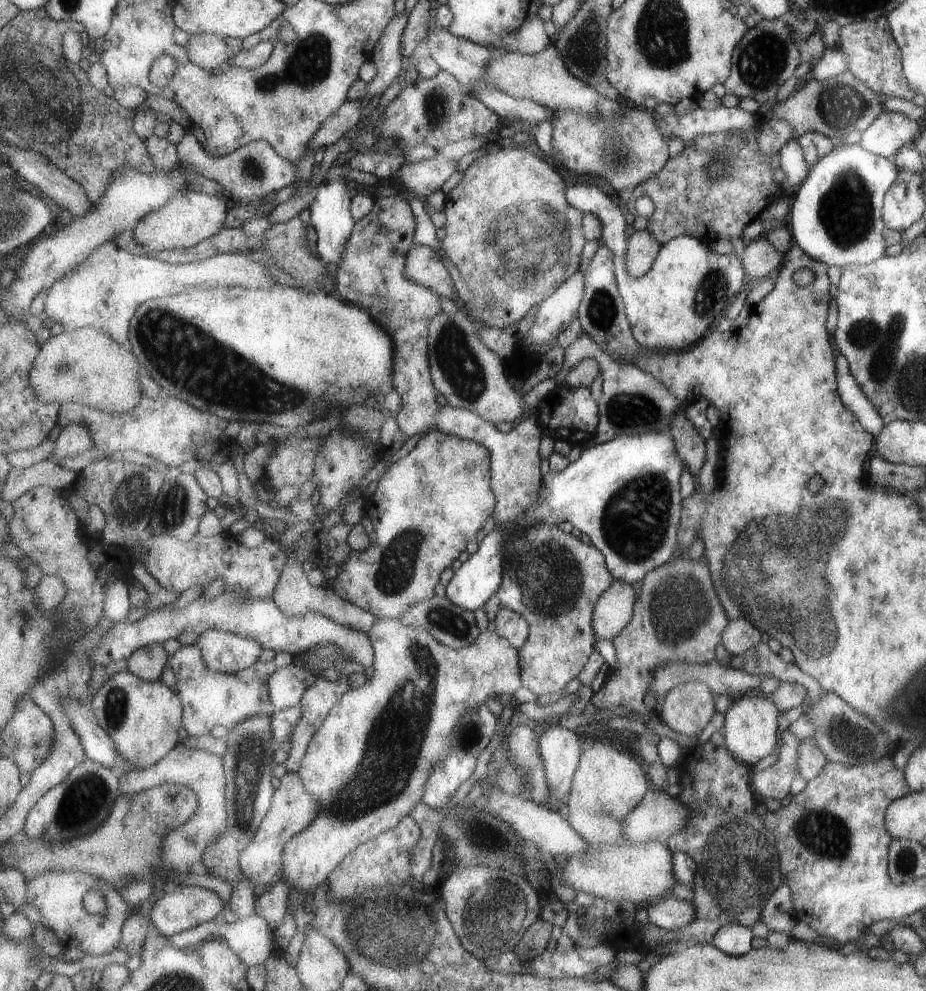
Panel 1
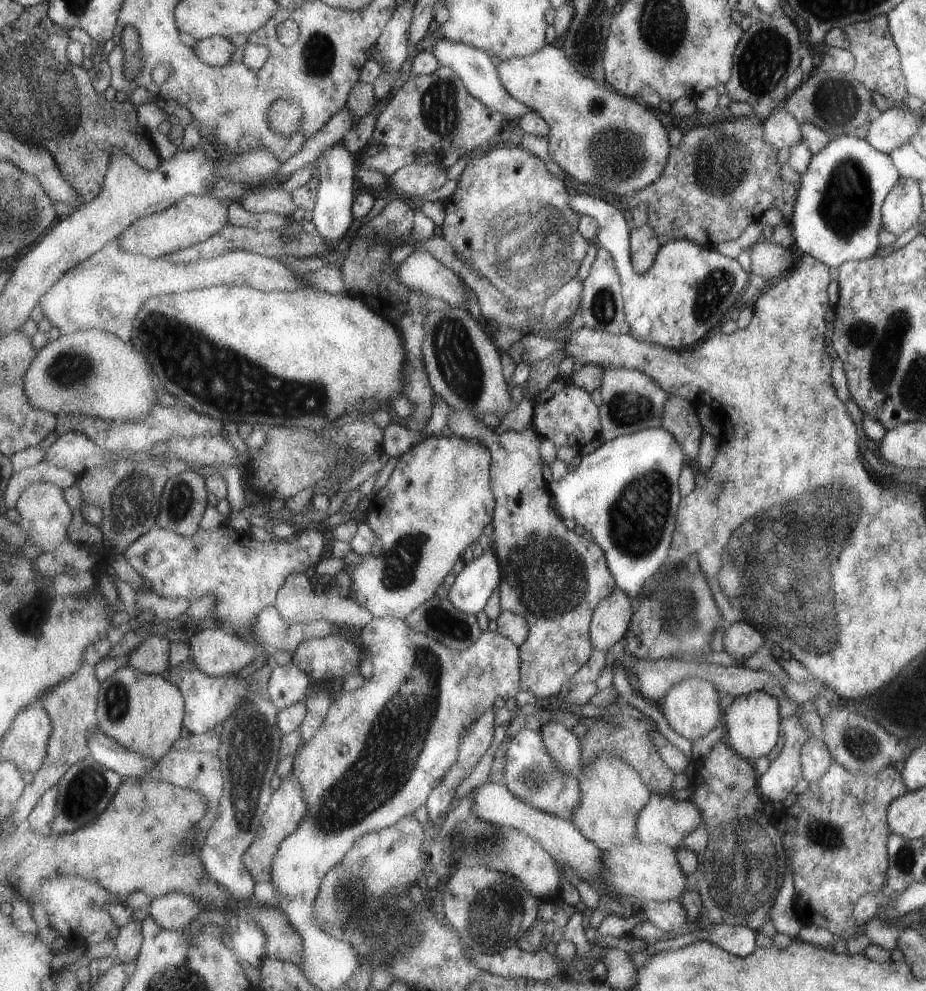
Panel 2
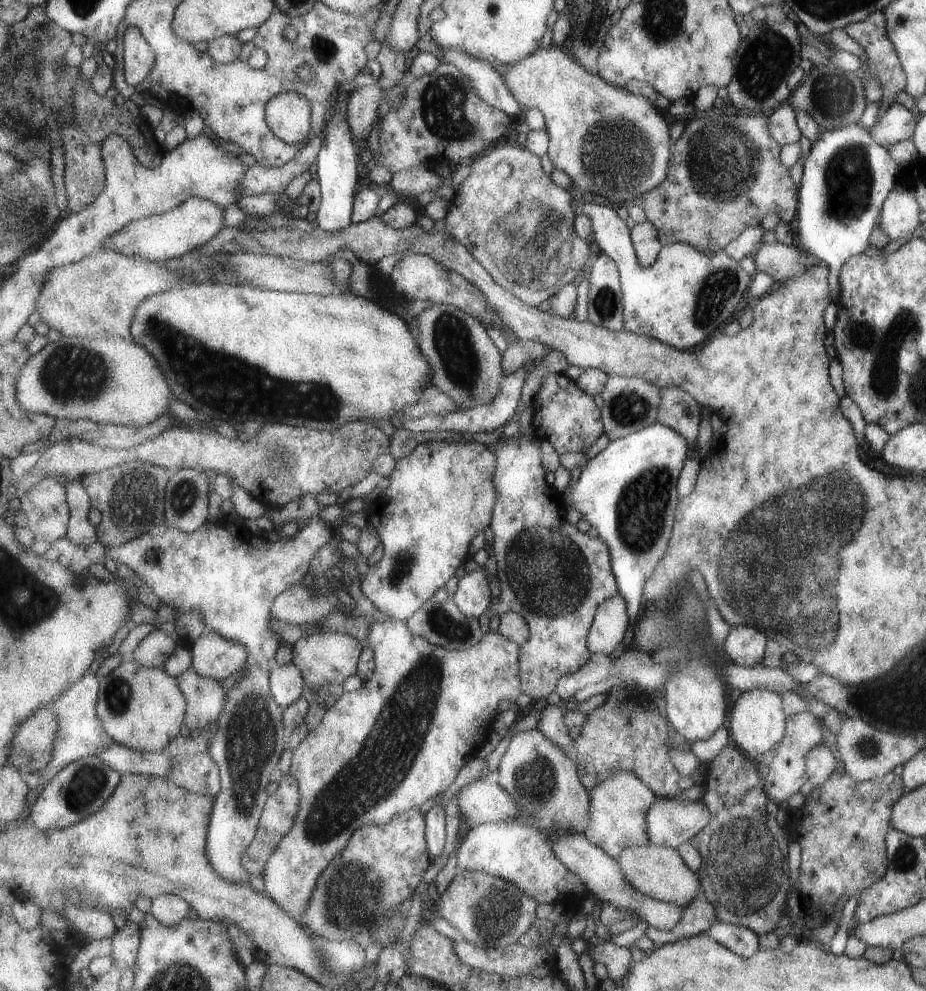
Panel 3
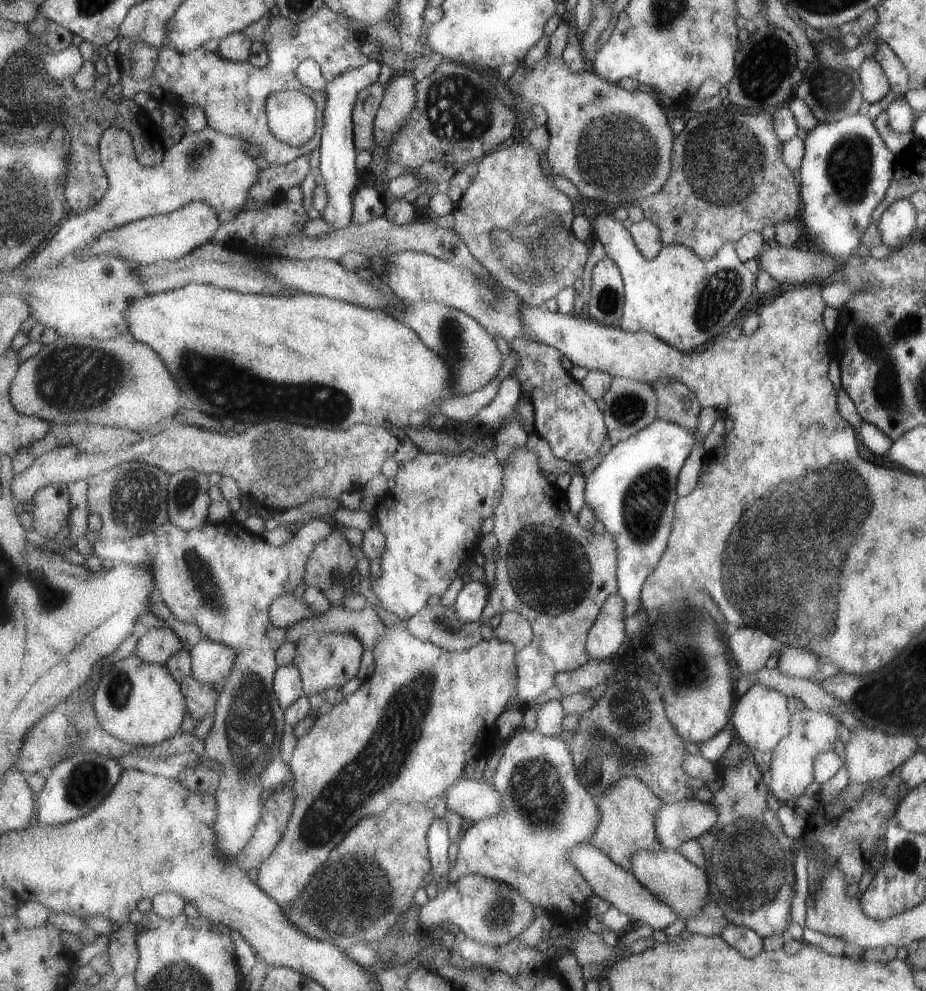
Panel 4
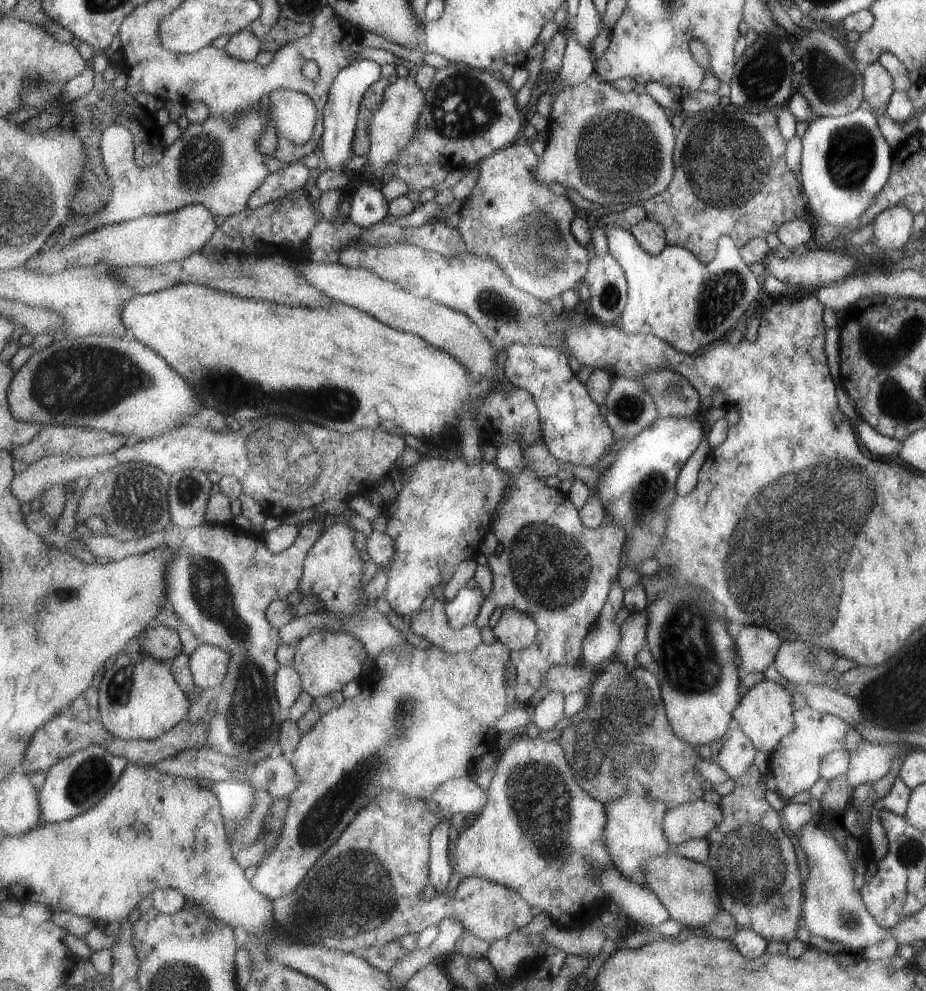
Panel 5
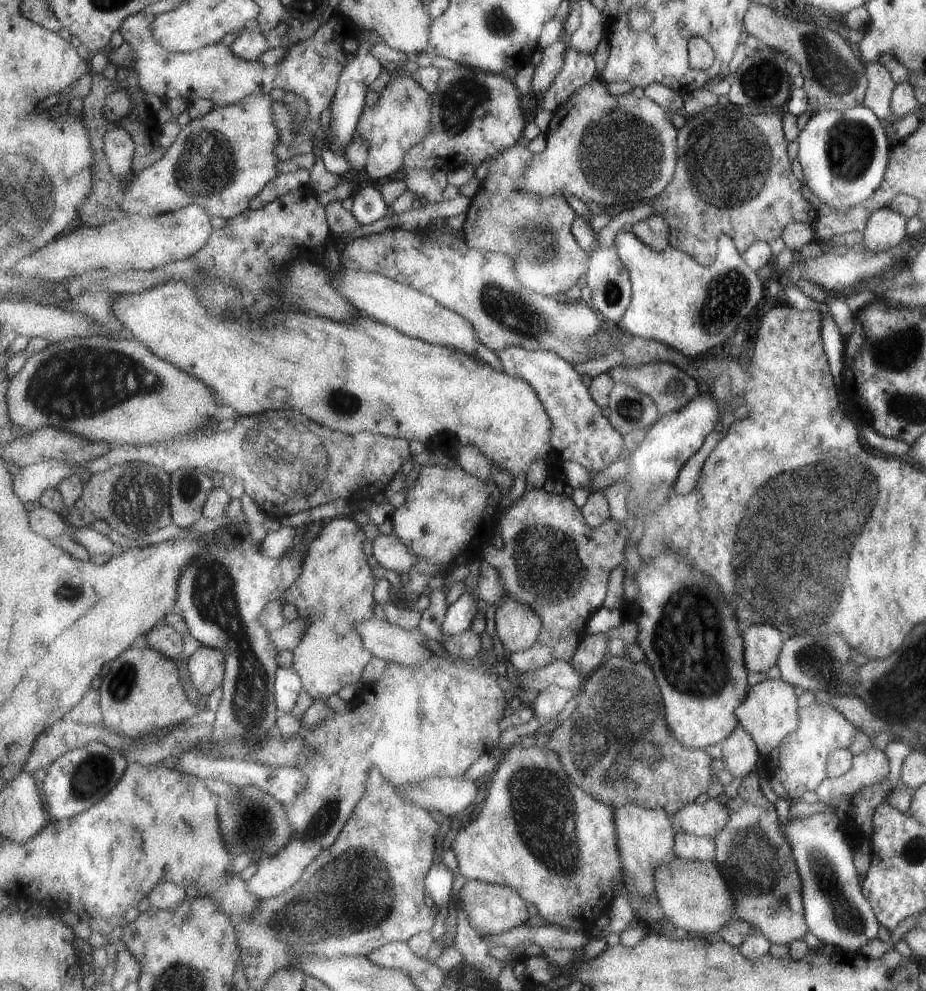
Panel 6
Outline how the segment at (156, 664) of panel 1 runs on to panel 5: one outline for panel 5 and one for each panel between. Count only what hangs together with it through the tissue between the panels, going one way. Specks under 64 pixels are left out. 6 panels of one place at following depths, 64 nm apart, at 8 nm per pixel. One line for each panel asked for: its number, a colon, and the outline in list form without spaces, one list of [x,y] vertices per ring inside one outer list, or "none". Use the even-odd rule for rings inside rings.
2: [[[153,636],[145,640],[129,656],[129,666],[143,674],[165,674],[169,670],[171,642],[165,636]]]
3: [[[163,630],[151,632],[141,640],[139,648],[133,654],[133,660],[145,668],[163,668],[167,658],[177,650],[177,640]]]
4: [[[171,626],[149,628],[141,634],[137,648],[135,648],[135,654],[149,664],[165,666],[167,660],[181,648],[183,648],[183,644],[181,644],[179,636],[171,630]]]
5: [[[149,626],[149,630],[145,630],[141,634],[141,652],[161,660],[161,662],[173,662],[173,658],[177,658],[183,652],[183,644],[181,638],[177,634],[177,630],[171,630],[167,626]]]

